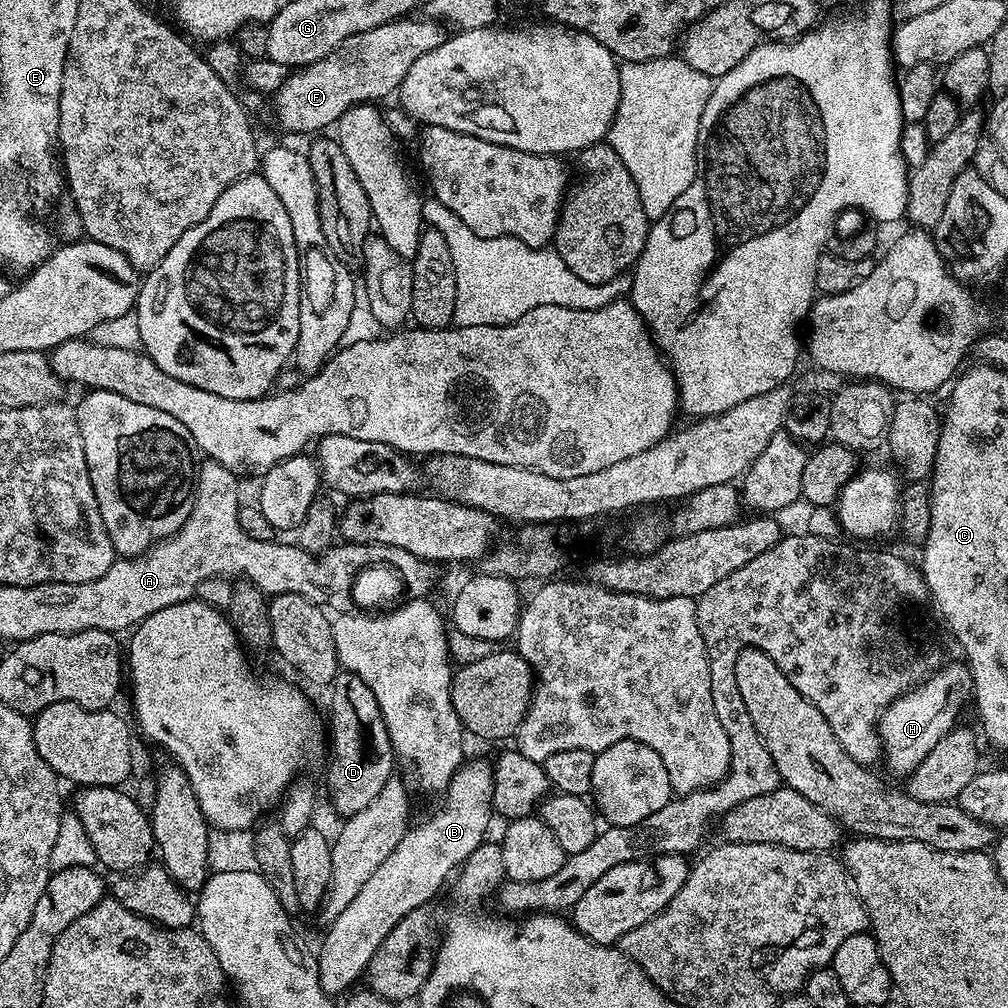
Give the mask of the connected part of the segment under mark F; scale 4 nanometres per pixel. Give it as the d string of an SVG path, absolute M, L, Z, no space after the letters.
M401 18L392 20L389 24L382 26L374 26L374 30L362 30L362 34L354 34L350 38L346 38L339 46L334 48L330 54L326 54L326 58L322 58L313 64L307 64L305 68L293 71L286 78L286 82L282 82L282 86L271 97L272 112L276 115L276 124L284 132L316 132L312 134L320 134L323 128L331 129L333 125L339 121L342 114L346 114L348 110L355 104L367 104L369 102L380 102L383 96L388 96L399 89L400 83L406 78L406 74L410 70L410 66L414 66L414 62L418 62L418 58L422 58L422 54L430 54L430 50L438 50L438 46L442 46L442 42L448 39L450 32L441 21L431 18L421 18L422 20L412 20L416 18Z

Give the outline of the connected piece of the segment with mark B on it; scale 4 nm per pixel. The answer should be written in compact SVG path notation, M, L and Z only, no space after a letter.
M472 760L460 765L457 772L452 775L446 791L443 793L444 808L440 808L433 814L429 820L424 820L421 824L413 823L409 827L407 834L394 846L394 851L386 857L386 862L370 874L370 878L358 890L358 895L352 899L350 906L338 914L328 925L328 933L324 936L324 945L321 946L320 952L316 956L316 965L318 966L318 978L322 990L329 996L339 997L339 992L347 993L353 987L352 983L356 979L363 977L368 969L370 958L382 946L382 938L402 922L410 910L431 905L432 899L440 892L440 887L449 880L450 877L478 850L478 846L485 843L488 827L494 821L494 809L492 807L492 795L494 794L494 778L492 777L492 764L484 760Z

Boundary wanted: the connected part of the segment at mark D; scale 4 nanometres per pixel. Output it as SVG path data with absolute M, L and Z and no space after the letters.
M343 670L337 672L330 691L332 757L328 760L328 796L332 799L333 810L340 818L350 818L366 810L366 806L370 806L370 802L382 794L382 786L393 779L394 753L390 734L386 734L382 710L378 710L378 698L374 698L374 690L370 690L370 686L366 686L358 674Z

